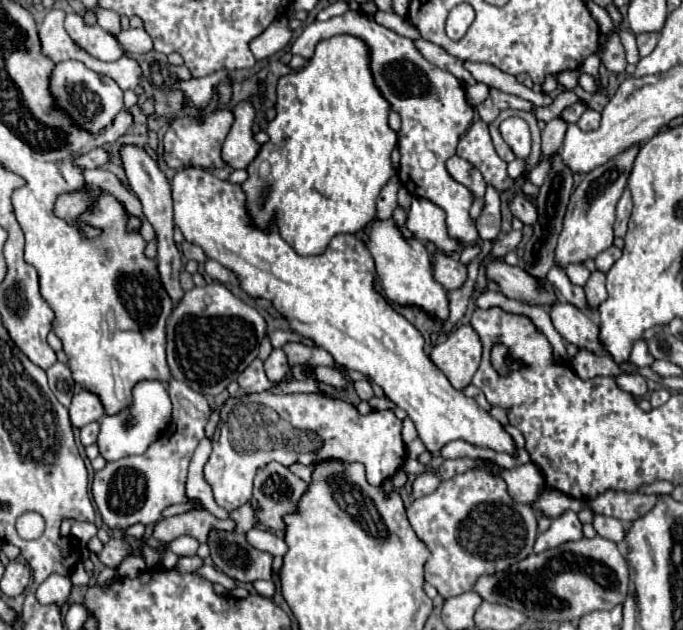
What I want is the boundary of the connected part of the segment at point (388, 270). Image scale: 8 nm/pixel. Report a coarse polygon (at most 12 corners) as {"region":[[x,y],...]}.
{"region":[[391,218],[357,236],[383,290],[435,322],[449,318],[447,290],[417,238]]}

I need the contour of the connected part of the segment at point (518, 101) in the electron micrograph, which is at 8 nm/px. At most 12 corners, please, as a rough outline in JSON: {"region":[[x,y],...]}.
{"region":[[489,90],[477,106],[483,122],[493,122],[501,110],[535,112],[535,106],[519,96]]}

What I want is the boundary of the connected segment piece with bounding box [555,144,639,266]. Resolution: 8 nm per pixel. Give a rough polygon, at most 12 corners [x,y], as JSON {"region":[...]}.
{"region":[[639,144],[583,176],[555,250],[561,266],[613,246]]}

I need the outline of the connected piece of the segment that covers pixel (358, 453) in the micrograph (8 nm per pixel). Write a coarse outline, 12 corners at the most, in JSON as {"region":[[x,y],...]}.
{"region":[[327,394],[227,402],[205,480],[233,512],[277,460],[359,462],[381,486],[401,420]]}

